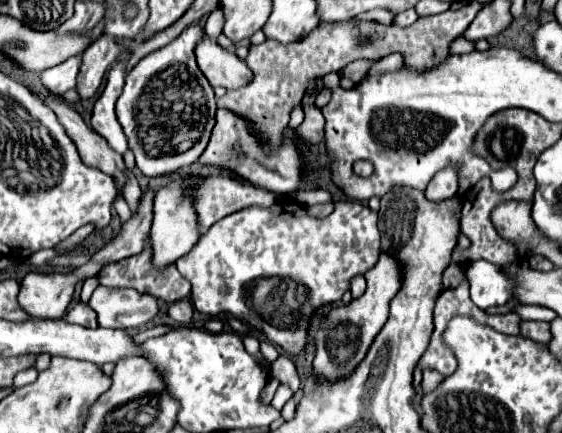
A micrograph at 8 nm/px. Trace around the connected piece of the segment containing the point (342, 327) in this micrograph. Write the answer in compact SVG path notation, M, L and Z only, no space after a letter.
M381 252L377 264L365 272L367 290L361 298L351 300L347 306L331 308L325 318L321 320L321 326L313 330L313 342L315 342L315 360L313 368L317 374L323 374L325 378L337 378L349 374L367 354L373 338L383 328L387 314L389 314L389 300L399 292L403 278L401 278L401 262L389 256L387 252Z

